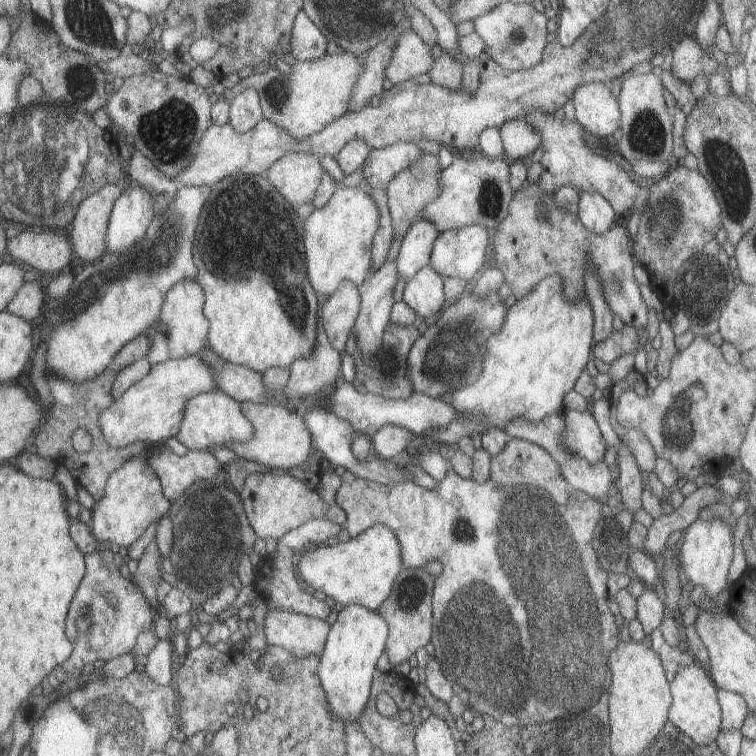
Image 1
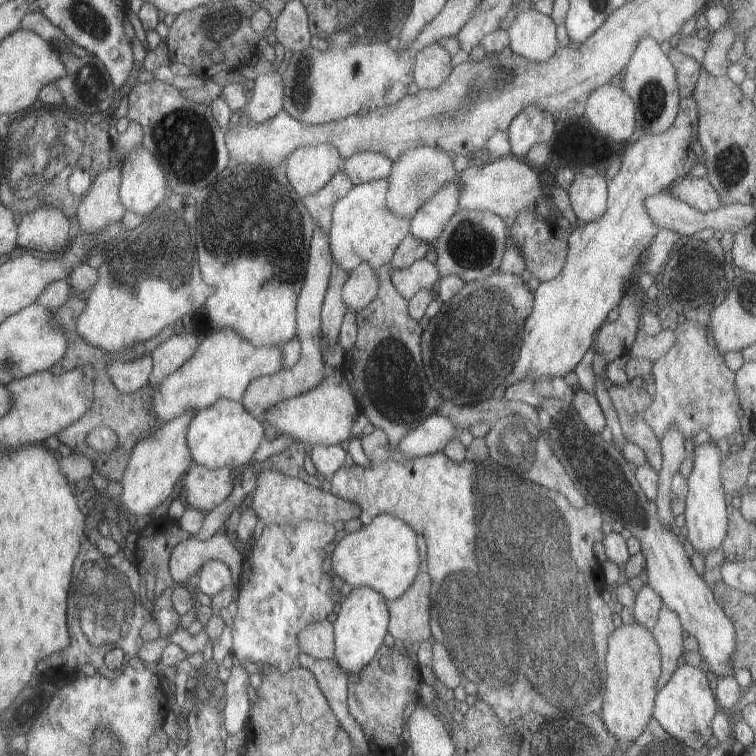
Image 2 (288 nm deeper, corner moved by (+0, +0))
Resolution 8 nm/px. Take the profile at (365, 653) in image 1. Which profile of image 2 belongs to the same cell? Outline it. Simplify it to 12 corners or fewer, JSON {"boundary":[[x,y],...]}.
{"boundary":[[353,588],[337,614],[337,660],[363,670],[391,612],[375,588]]}

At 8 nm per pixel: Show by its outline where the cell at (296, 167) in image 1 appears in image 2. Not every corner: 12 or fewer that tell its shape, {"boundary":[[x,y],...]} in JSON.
{"boundary":[[335,144],[299,148],[285,162],[299,196],[315,196],[343,170]]}

